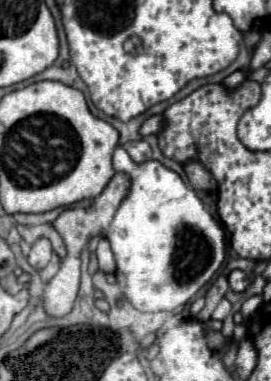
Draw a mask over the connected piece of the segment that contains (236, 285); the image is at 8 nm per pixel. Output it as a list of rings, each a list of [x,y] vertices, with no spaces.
[[[232,271],[230,277],[228,277],[228,281],[230,281],[230,289],[232,289],[234,293],[242,293],[242,291],[246,291],[248,285],[250,285],[250,281],[248,281],[248,277],[246,277],[244,271]]]

